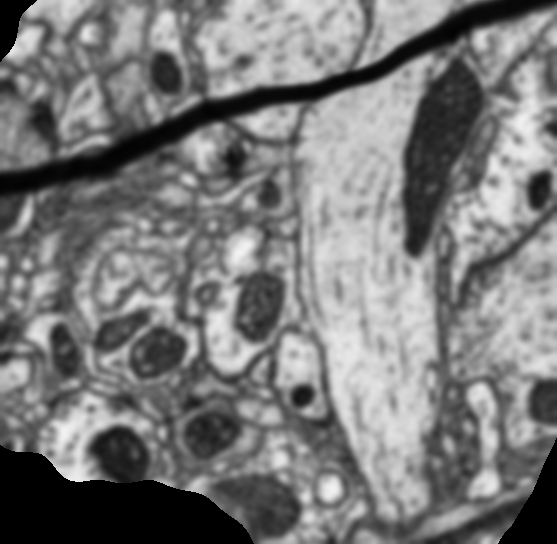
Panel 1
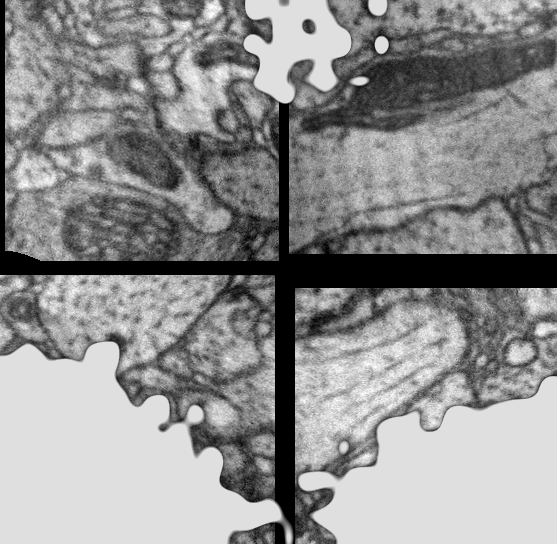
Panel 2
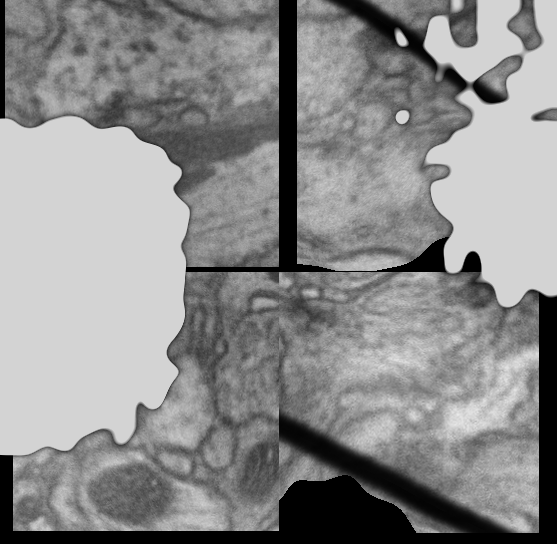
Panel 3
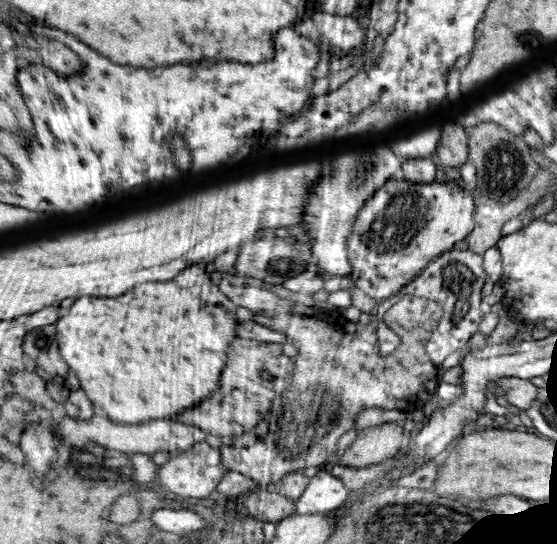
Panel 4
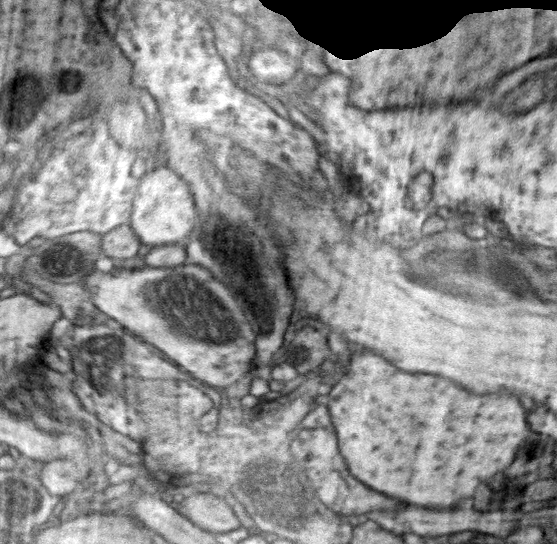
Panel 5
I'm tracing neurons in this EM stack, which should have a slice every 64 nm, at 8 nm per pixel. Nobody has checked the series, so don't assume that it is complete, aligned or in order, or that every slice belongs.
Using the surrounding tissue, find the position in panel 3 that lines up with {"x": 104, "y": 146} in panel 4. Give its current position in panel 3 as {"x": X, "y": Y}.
{"x": 135, "y": 63}

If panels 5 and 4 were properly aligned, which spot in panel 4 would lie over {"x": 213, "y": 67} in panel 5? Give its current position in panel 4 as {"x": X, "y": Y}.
{"x": 397, "y": 43}

